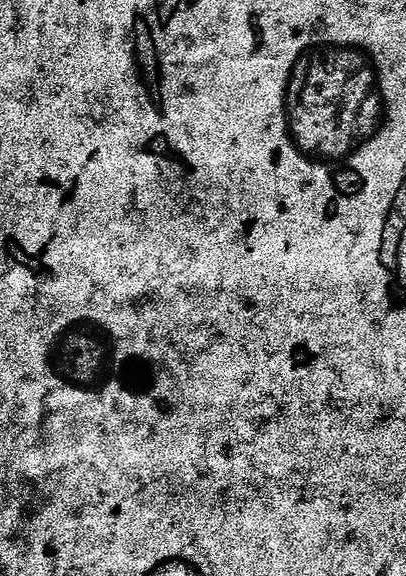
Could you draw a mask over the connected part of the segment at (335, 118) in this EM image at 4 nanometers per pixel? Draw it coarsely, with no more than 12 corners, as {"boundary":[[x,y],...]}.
{"boundary":[[365,44],[301,48],[285,76],[285,140],[337,176],[385,132]]}

